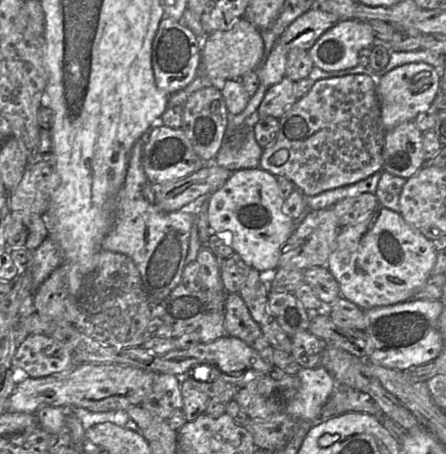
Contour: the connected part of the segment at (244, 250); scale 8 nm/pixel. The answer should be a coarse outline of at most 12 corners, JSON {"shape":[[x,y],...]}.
{"shape":[[232,172],[183,206],[252,269],[272,272],[295,230],[277,177]]}

